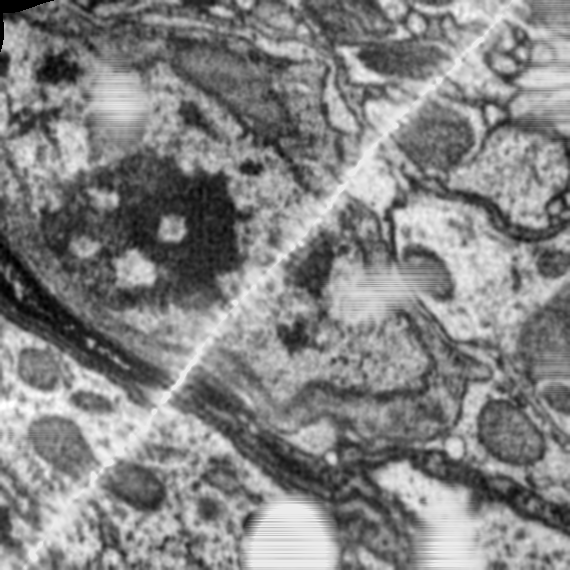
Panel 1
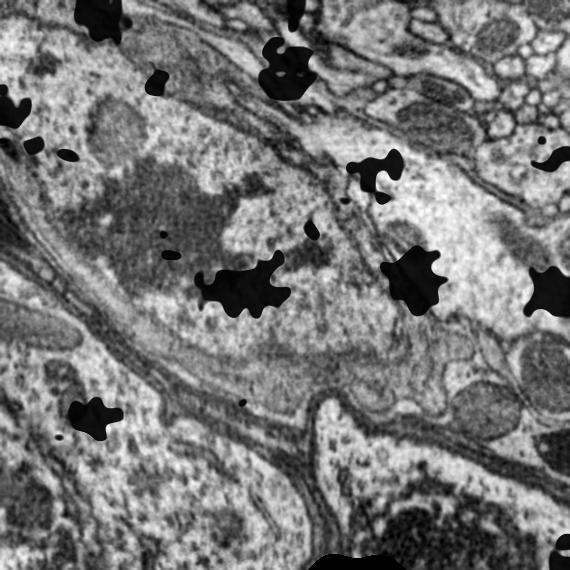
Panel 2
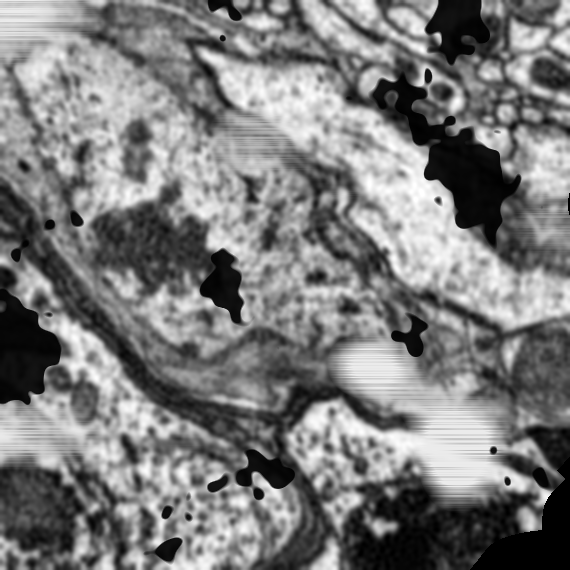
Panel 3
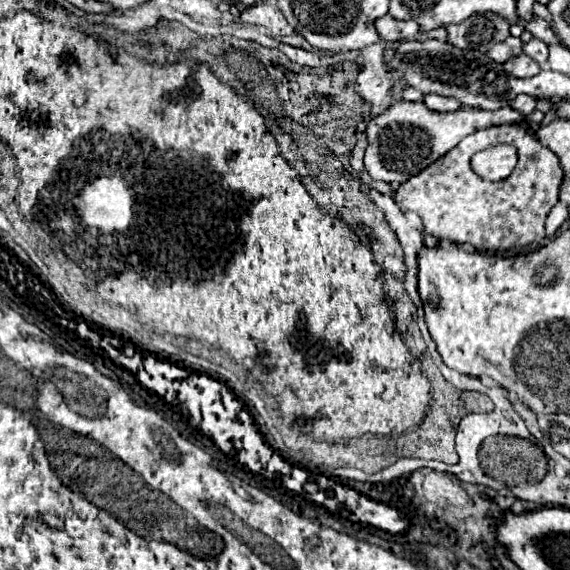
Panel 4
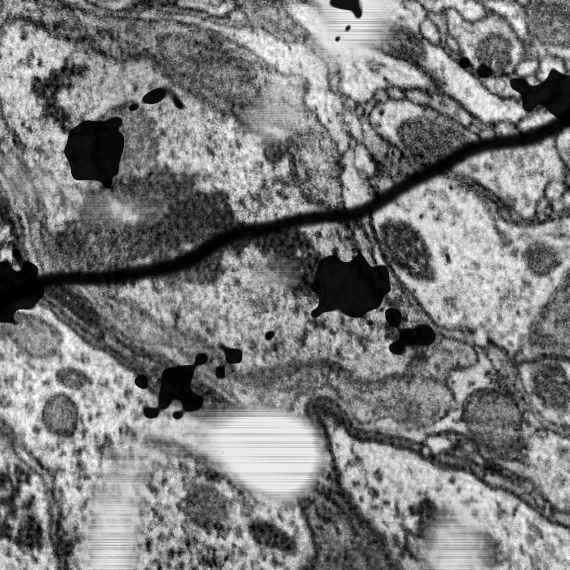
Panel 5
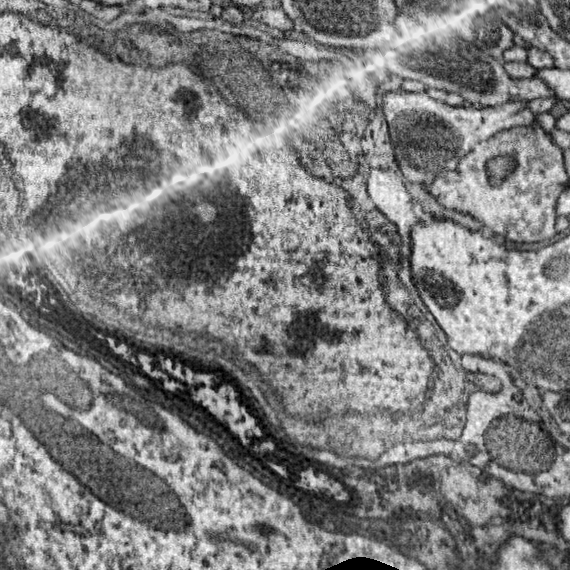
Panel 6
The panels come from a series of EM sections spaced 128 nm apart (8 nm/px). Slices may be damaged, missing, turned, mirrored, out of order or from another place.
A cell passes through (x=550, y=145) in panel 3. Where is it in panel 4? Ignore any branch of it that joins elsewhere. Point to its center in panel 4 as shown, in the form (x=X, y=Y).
(x=511, y=213)

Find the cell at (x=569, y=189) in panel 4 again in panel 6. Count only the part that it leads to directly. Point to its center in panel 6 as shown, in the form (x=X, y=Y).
(x=566, y=204)

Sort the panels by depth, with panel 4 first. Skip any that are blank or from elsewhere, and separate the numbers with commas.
4, 6, 1, 5, 2, 3

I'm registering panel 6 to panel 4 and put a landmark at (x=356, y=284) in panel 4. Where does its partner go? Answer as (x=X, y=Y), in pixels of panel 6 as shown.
(x=364, y=272)

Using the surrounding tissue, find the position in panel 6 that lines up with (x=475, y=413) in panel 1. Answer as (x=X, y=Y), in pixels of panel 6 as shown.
(x=476, y=415)

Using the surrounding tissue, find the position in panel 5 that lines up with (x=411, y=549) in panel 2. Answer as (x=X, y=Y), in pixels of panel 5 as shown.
(x=414, y=543)

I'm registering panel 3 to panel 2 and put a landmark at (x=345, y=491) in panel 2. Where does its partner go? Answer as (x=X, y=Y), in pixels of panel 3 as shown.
(x=352, y=490)

